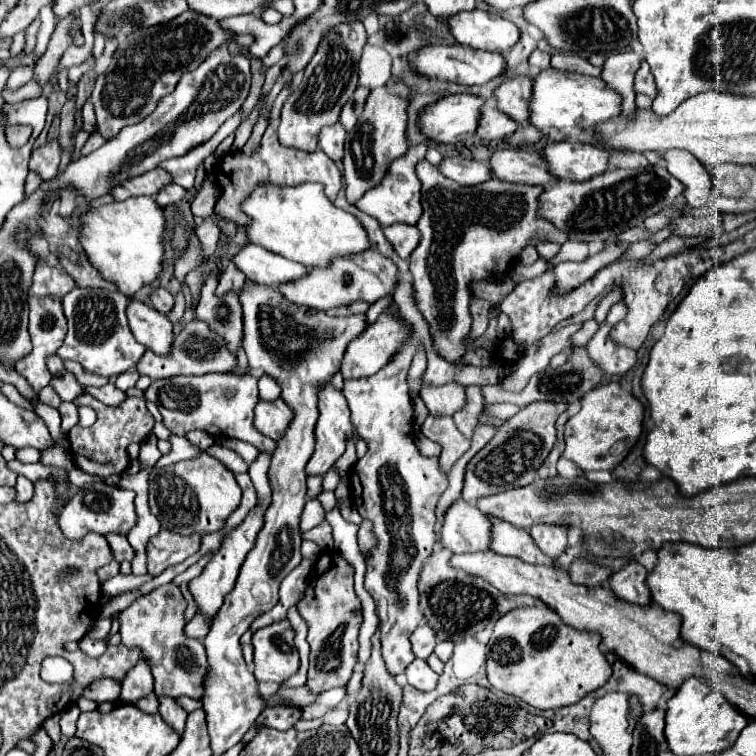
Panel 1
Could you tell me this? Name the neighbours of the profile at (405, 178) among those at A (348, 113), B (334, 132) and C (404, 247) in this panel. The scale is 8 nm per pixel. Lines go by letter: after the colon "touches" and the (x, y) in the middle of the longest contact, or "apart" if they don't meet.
A: apart
B: apart
C: touches (399, 222)

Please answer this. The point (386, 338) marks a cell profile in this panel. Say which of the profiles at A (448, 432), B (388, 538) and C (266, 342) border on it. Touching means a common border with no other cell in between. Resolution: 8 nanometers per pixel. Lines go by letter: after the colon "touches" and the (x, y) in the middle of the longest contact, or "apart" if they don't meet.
A: apart
B: touches (383, 366)
C: touches (347, 346)

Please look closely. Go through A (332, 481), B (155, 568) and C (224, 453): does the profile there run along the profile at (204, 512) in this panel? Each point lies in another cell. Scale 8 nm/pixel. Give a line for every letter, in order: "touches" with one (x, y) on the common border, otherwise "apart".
A: apart
B: touches (181, 533)
C: touches (220, 461)

